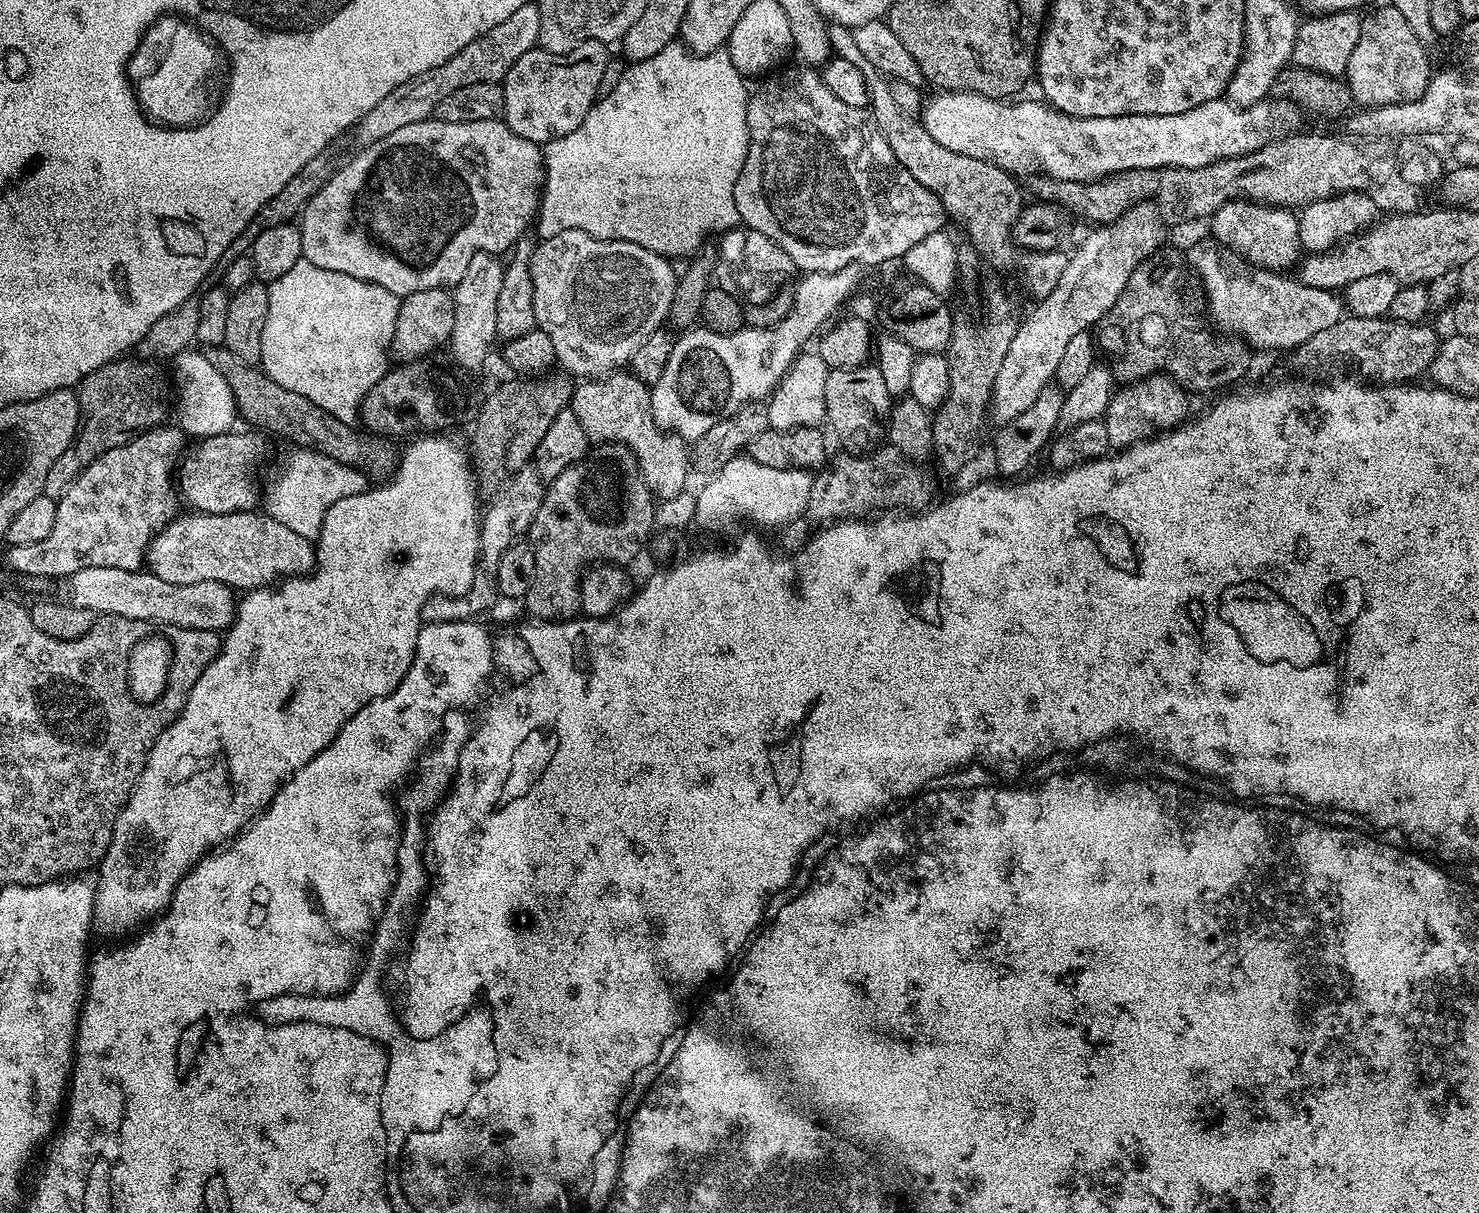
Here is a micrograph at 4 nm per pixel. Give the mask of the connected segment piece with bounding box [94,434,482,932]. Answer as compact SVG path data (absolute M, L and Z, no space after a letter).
M446 434L420 435L422 436L417 440L412 440L405 446L404 453L396 464L396 473L393 474L392 480L378 485L377 488L365 487L364 491L350 494L334 502L334 506L326 510L322 530L314 544L315 567L310 572L305 575L289 575L287 579L275 586L254 588L251 591L245 591L239 597L236 618L223 637L220 653L212 659L210 666L206 666L206 670L202 670L198 682L194 682L179 716L171 720L164 728L164 732L153 742L142 774L128 796L127 802L120 809L120 817L116 819L108 853L98 865L100 880L95 881L94 920L106 931L120 932L123 928L136 927L139 929L145 922L159 916L172 903L176 883L184 877L189 868L195 866L203 856L235 840L267 808L280 785L303 764L313 760L338 735L351 716L358 714L362 706L366 706L379 696L389 696L398 686L398 682L406 678L406 670L410 670L414 662L414 650L422 627L420 615L423 604L434 594L467 597L471 593L472 583L476 580L478 561L481 559L482 519L482 505L480 506L476 501L476 476L472 473L474 468L470 463L469 453L467 451L464 453L450 437L442 436Z

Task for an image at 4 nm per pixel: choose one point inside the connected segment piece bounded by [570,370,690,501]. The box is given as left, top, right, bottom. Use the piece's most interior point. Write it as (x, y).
(616, 407)

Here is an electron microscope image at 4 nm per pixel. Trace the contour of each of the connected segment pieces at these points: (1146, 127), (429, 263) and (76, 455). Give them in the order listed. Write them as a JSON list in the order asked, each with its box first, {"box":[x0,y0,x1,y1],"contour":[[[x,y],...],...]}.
[{"box":[922,90,1301,184],"contour":[[[944,90],[936,94],[933,100],[931,97],[925,103],[922,109],[922,123],[930,138],[934,138],[934,142],[939,142],[941,146],[946,146],[946,150],[986,160],[989,164],[996,164],[1013,174],[1037,171],[1036,173],[1041,172],[1054,180],[1073,180],[1087,184],[1092,180],[1104,180],[1107,176],[1117,176],[1119,172],[1130,170],[1210,166],[1219,160],[1256,152],[1259,148],[1265,148],[1267,144],[1301,131],[1300,120],[1292,113],[1293,105],[1283,98],[1265,98],[1257,100],[1255,104],[1243,106],[1234,104],[1227,98],[1221,98],[1196,106],[1194,110],[1186,110],[1182,114],[1114,118],[1067,116],[1039,99],[1019,100],[1005,103],[1003,100],[991,100],[973,92]]]},{"box":[298,118,544,298],"contour":[[[429,118],[422,122],[414,122],[414,126],[402,126],[402,130],[394,130],[387,138],[373,144],[365,144],[359,149],[353,160],[342,163],[335,169],[324,186],[305,206],[298,227],[302,234],[303,259],[314,266],[322,266],[322,270],[350,274],[359,280],[382,286],[401,298],[414,294],[418,290],[431,288],[451,289],[462,274],[467,263],[474,254],[488,252],[493,254],[507,253],[525,235],[528,227],[533,227],[538,216],[542,185],[544,183],[544,158],[541,145],[530,142],[526,138],[518,138],[514,130],[504,125],[503,119],[479,120],[478,122],[442,122]]]},{"box":[43,358,170,501],"contour":[[[120,358],[111,364],[103,364],[98,370],[94,370],[85,380],[81,380],[78,385],[78,395],[80,397],[80,410],[82,413],[82,423],[80,425],[80,430],[76,434],[76,439],[72,441],[72,446],[69,448],[66,454],[62,454],[62,458],[58,458],[58,462],[54,462],[54,466],[50,470],[50,474],[46,474],[46,486],[44,487],[43,495],[50,497],[51,500],[57,501],[61,496],[64,495],[65,490],[68,489],[68,485],[76,479],[81,468],[85,468],[88,464],[91,464],[93,460],[96,460],[100,455],[102,455],[106,450],[111,448],[117,448],[122,446],[126,442],[130,442],[135,438],[135,436],[141,436],[144,432],[149,432],[152,428],[159,428],[165,423],[164,420],[170,416],[170,408],[168,412],[168,400],[170,404],[170,376],[169,373],[163,372],[161,365],[156,362],[135,362],[136,364],[131,364],[130,361],[124,360],[128,358]]]}]

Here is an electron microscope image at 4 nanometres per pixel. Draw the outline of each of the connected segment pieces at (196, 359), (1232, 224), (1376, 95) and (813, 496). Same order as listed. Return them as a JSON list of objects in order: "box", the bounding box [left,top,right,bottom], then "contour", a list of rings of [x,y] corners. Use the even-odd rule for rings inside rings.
[{"box":[172,348,238,440],"contour":[[[187,348],[173,357],[172,384],[175,388],[174,400],[178,402],[178,410],[174,412],[177,425],[185,435],[196,436],[201,440],[206,437],[222,436],[235,427],[238,420],[236,403],[230,392],[230,386],[222,374],[215,370],[205,353],[194,352]],[[176,388],[178,390],[176,394]],[[192,435],[192,436],[191,436]]]},{"box":[1210,200,1301,270],"contour":[[[1228,200],[1210,217],[1211,239],[1248,259],[1249,265],[1267,270],[1288,270],[1301,259],[1300,221],[1291,208],[1257,204],[1254,200]]]},{"box":[1346,6,1434,108],"contour":[[[1390,6],[1374,9],[1368,17],[1363,17],[1358,46],[1354,46],[1354,54],[1350,54],[1346,83],[1353,101],[1365,108],[1381,108],[1384,104],[1417,100],[1434,75],[1428,52],[1400,11]]]},{"box":[806,447,932,522],"contour":[[[894,447],[879,448],[867,454],[836,456],[832,465],[830,460],[827,466],[821,467],[812,477],[806,516],[812,520],[824,520],[820,522],[835,522],[864,518],[885,510],[927,509],[932,480],[926,473],[920,472],[921,465],[908,459]]]}]

